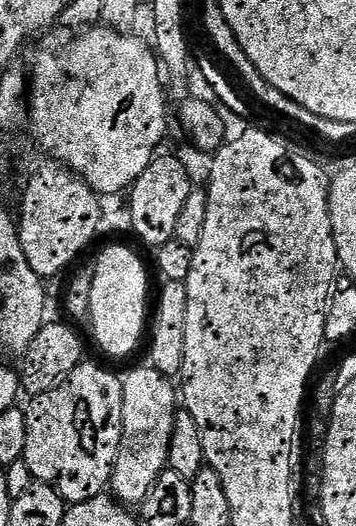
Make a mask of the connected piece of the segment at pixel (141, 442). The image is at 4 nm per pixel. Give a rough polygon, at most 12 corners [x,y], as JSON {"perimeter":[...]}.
{"perimeter":[[124,374],[109,489],[141,504],[170,465],[176,386]]}

